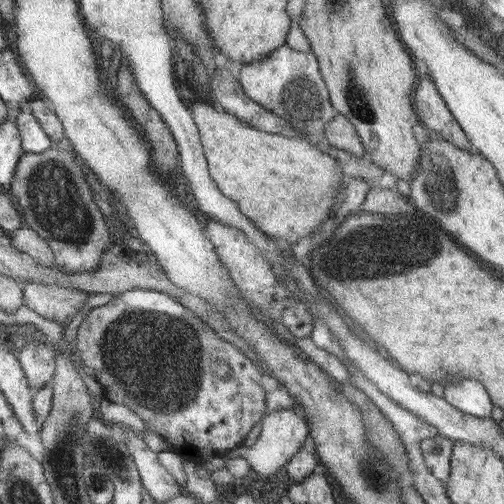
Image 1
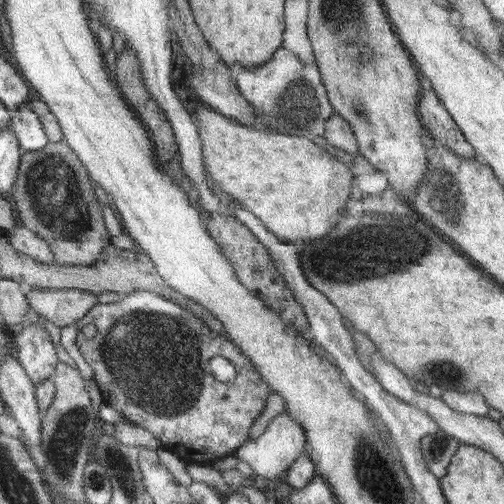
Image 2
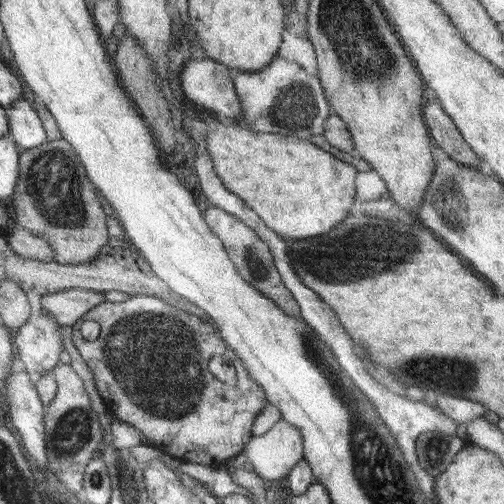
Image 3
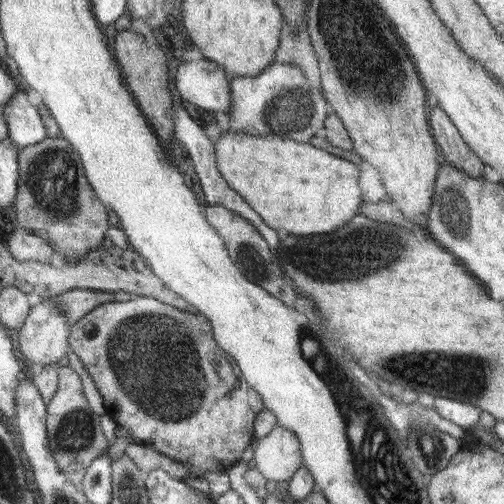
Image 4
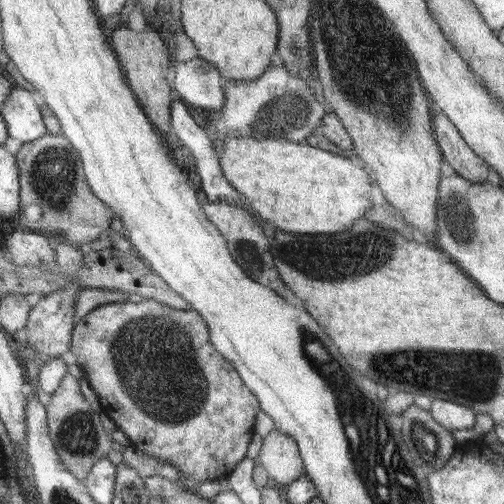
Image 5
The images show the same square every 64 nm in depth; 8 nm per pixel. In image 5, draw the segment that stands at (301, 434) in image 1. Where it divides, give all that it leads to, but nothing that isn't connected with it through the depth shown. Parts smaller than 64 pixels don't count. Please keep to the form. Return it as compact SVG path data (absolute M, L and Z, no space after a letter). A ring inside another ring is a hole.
M279 428L265 438L257 466L265 468L275 486L289 486L305 474L305 460L301 456L299 442Z

